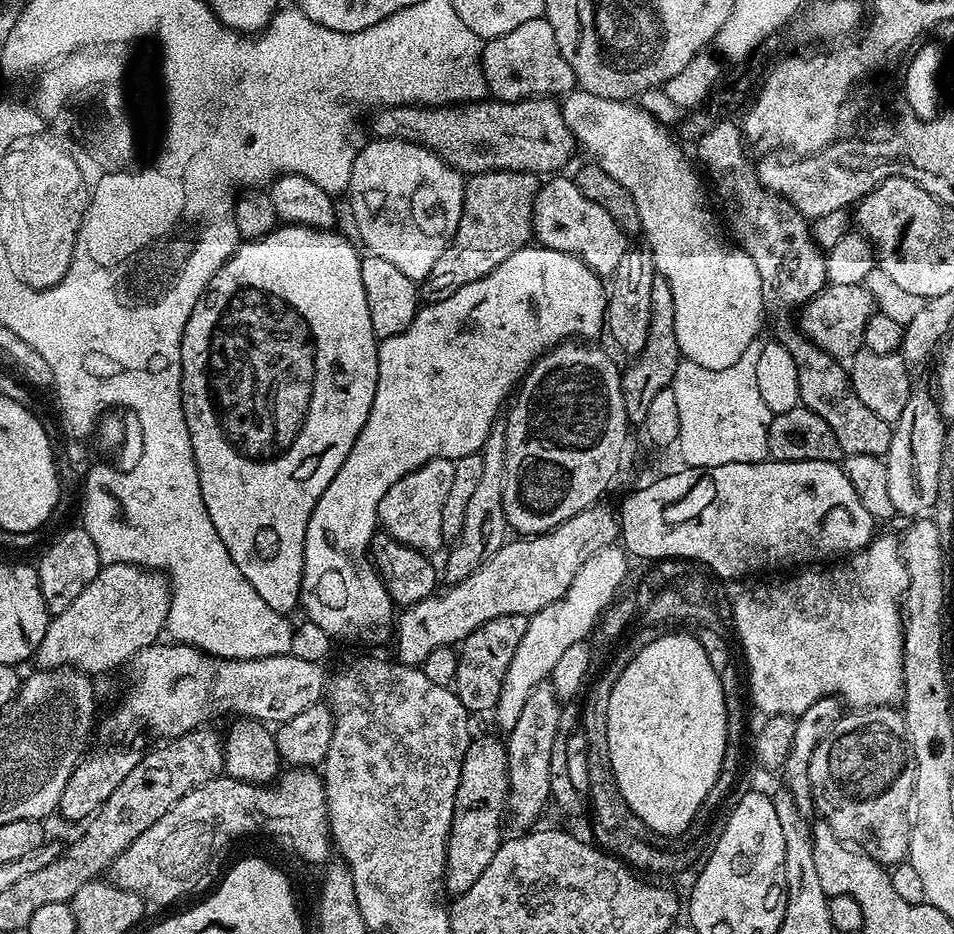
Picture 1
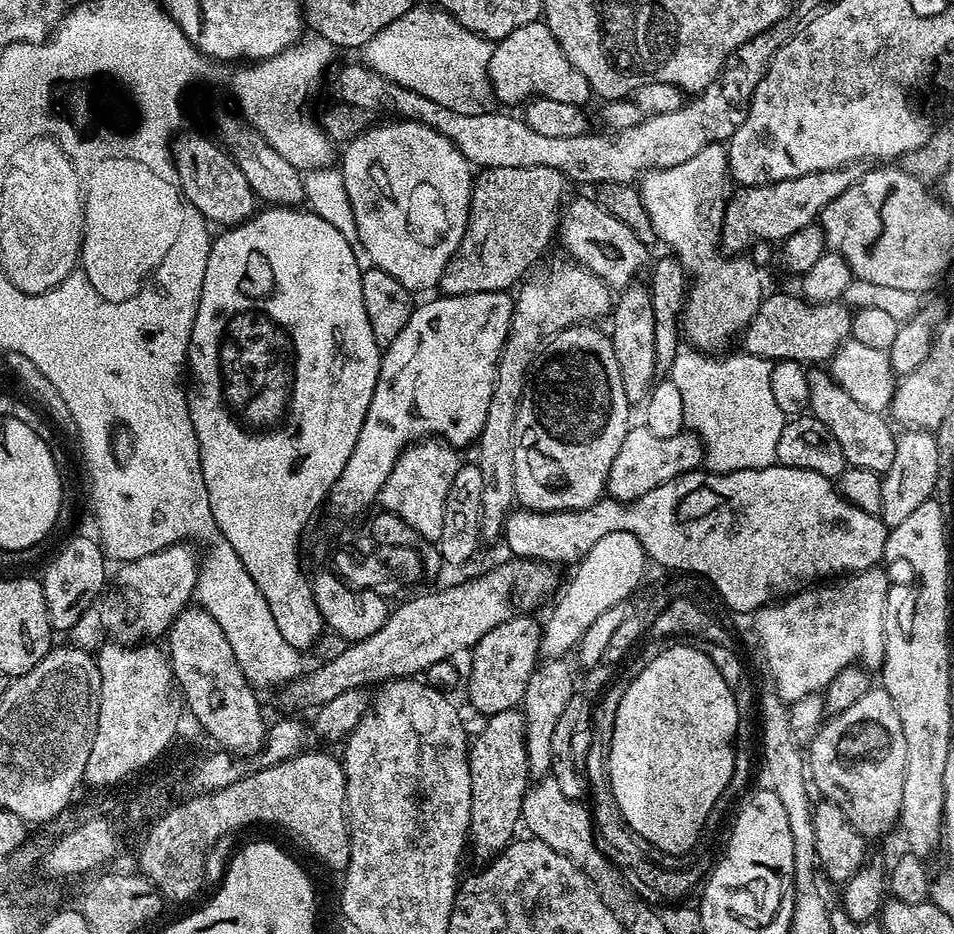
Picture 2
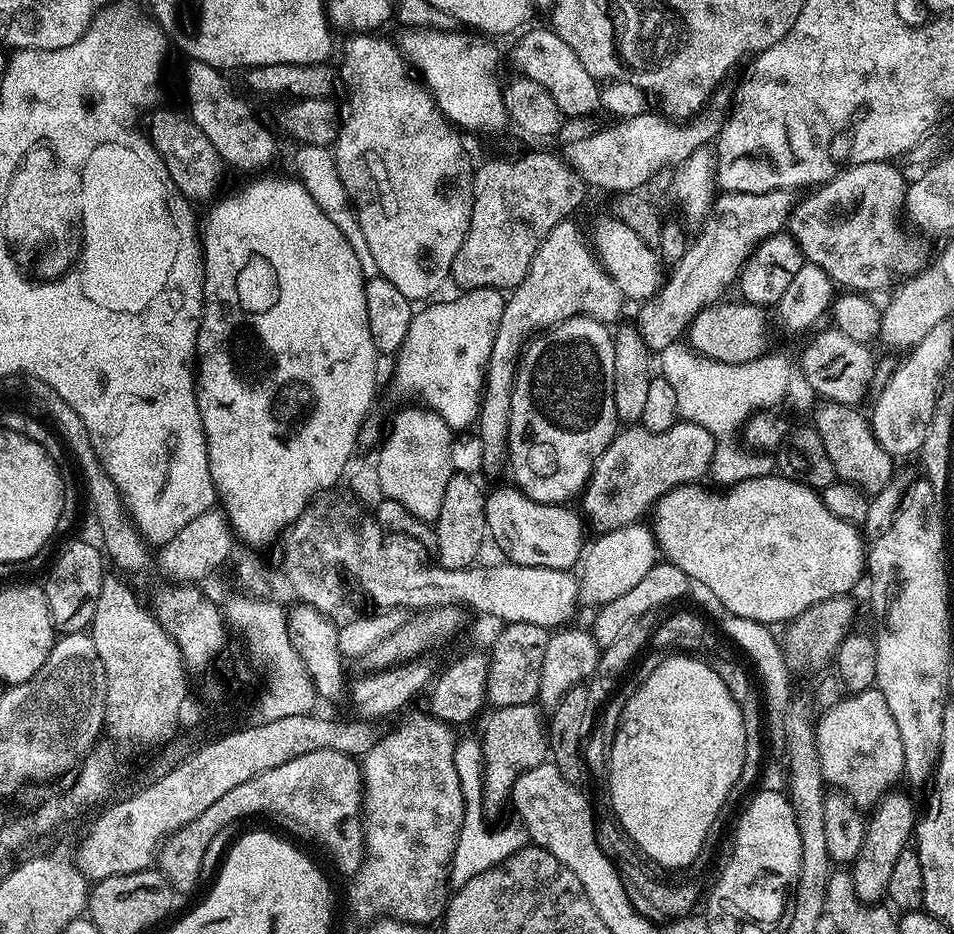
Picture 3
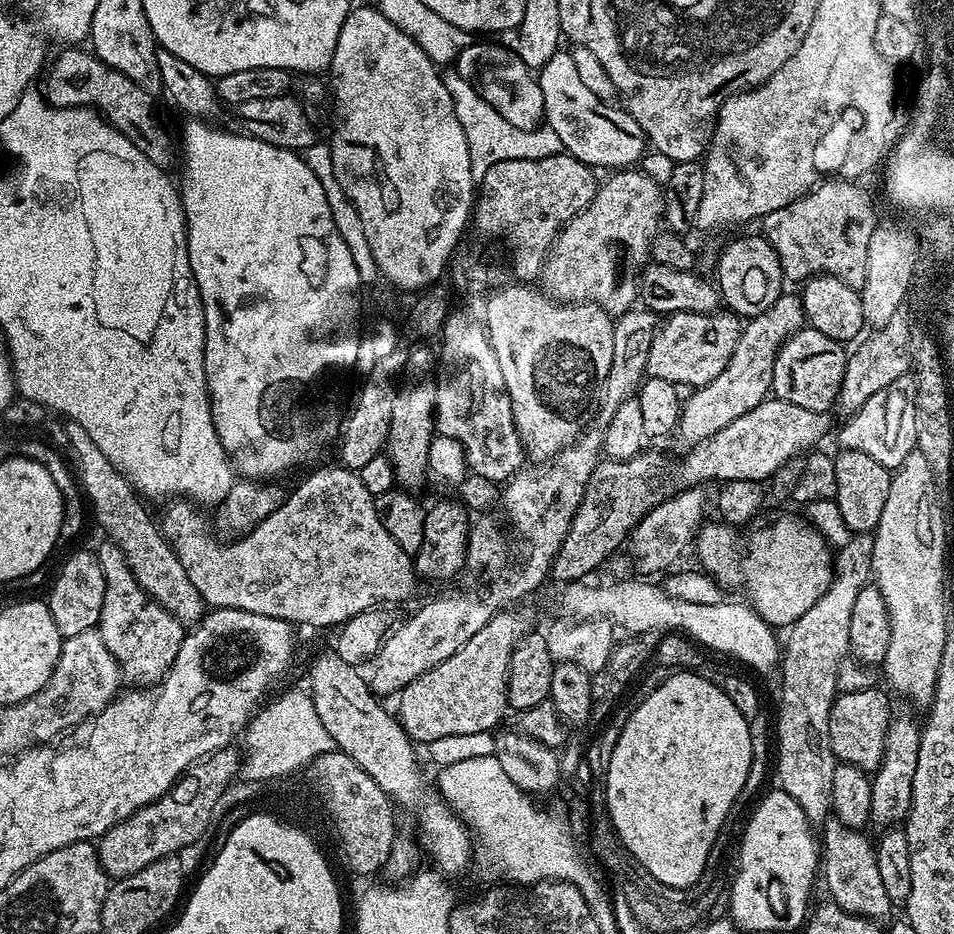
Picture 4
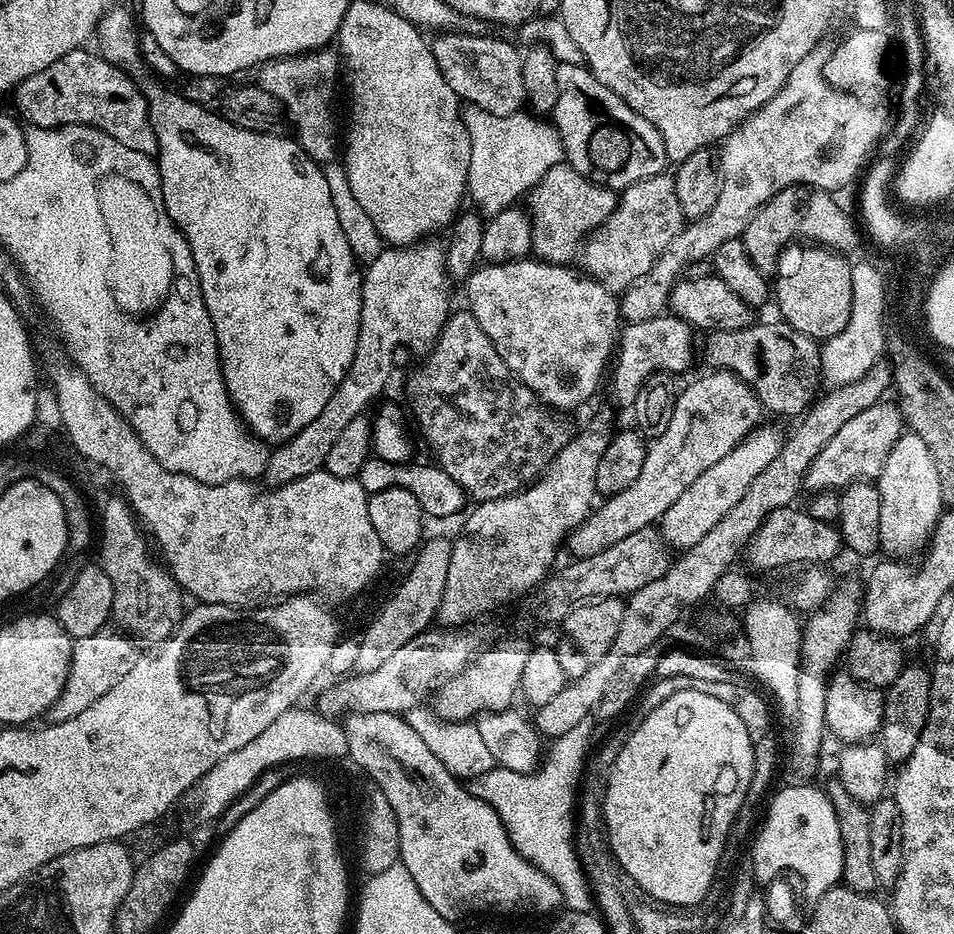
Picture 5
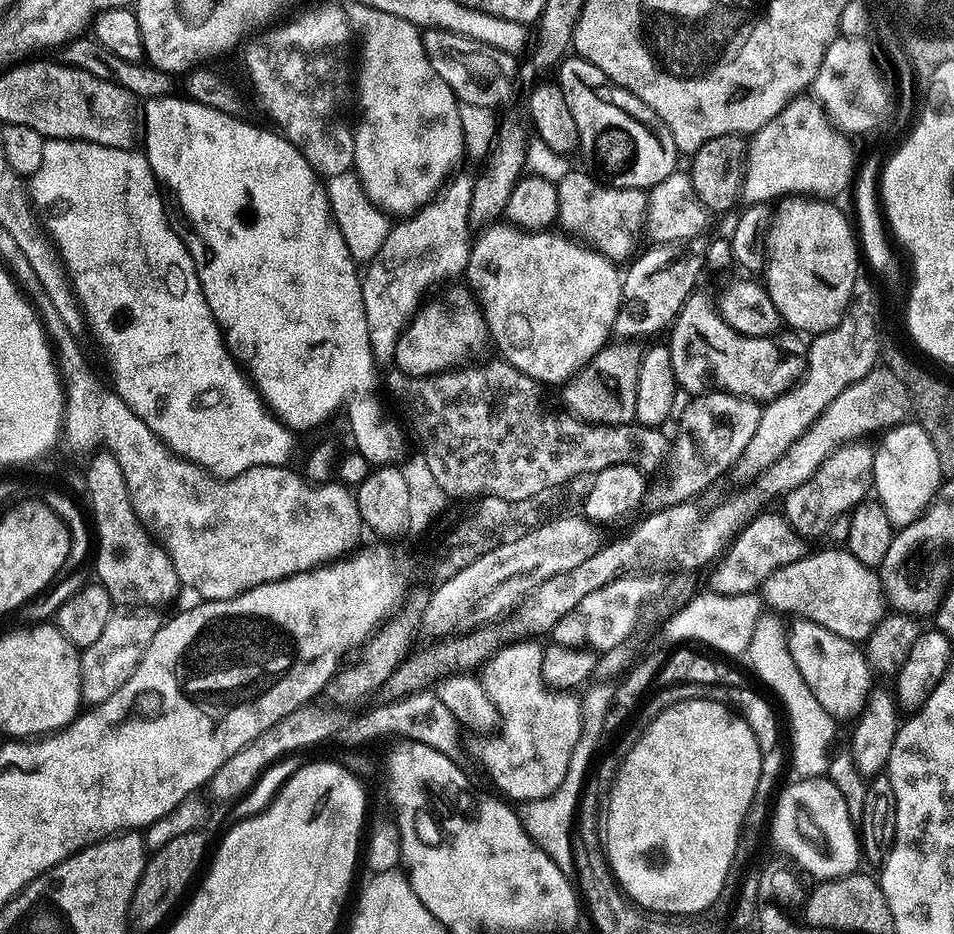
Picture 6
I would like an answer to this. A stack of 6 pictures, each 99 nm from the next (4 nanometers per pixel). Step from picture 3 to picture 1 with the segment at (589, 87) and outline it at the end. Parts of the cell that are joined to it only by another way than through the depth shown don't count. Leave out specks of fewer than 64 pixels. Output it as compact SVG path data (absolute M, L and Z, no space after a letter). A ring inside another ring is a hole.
M534 16L501 36L491 37L483 45L480 65L488 92L498 100L515 102L537 94L567 94L577 87L576 75L570 70L566 58L562 58L554 30L544 16Z

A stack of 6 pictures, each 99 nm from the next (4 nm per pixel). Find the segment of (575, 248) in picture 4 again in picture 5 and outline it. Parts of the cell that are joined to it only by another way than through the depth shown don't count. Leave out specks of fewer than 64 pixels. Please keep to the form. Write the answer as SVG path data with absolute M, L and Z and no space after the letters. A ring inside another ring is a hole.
M661 174L651 176L642 182L634 182L630 187L619 193L616 201L616 209L606 218L606 222L600 225L591 236L585 239L578 252L578 260L581 260L583 271L593 280L599 280L605 284L613 294L624 293L633 282L642 278L654 266L654 262L674 242L674 238L686 226L682 206L678 204L678 190L674 190L674 179L671 175Z

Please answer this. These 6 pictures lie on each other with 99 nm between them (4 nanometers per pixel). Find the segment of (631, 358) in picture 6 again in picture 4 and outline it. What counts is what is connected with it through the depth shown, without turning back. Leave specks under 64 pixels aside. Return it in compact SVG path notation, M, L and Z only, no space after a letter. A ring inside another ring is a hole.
M717 310L706 314L674 312L668 320L657 327L650 342L650 354L646 358L645 373L654 378L666 378L666 382L677 386L689 384L695 390L714 382L730 362L734 346L738 346L742 320L728 310Z

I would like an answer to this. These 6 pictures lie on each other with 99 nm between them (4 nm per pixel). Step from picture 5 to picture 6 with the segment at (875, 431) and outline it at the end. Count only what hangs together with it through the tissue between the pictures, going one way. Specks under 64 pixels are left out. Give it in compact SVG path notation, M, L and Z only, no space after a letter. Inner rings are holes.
M864 440L848 441L836 448L822 466L801 486L783 497L782 514L792 529L800 536L823 537L830 522L844 512L849 513L867 499L873 489L873 454L875 449Z

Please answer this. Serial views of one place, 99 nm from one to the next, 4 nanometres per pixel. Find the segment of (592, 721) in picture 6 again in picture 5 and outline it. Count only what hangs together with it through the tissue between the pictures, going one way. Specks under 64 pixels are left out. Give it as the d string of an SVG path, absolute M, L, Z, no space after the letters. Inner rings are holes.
M591 717L584 718L573 726L571 730L553 739L549 752L547 749L541 766L535 772L524 774L495 766L479 777L471 779L468 786L470 792L474 793L476 797L482 798L483 801L495 809L499 817L502 818L502 822L510 822L510 829L507 832L511 842L520 842L519 848L522 848L524 852L532 852L534 854L536 860L533 865L551 878L559 890L562 891L563 905L568 907L571 912L590 914L594 914L597 911L595 896L591 892L588 878L583 868L574 870L574 864L572 864L572 870L568 872L568 836L566 834L558 834L558 832L566 832L566 830L552 832L552 816L566 816L568 808L576 808L578 783L583 775L584 765L591 753L594 742L594 739L592 740L594 732L592 721Z

